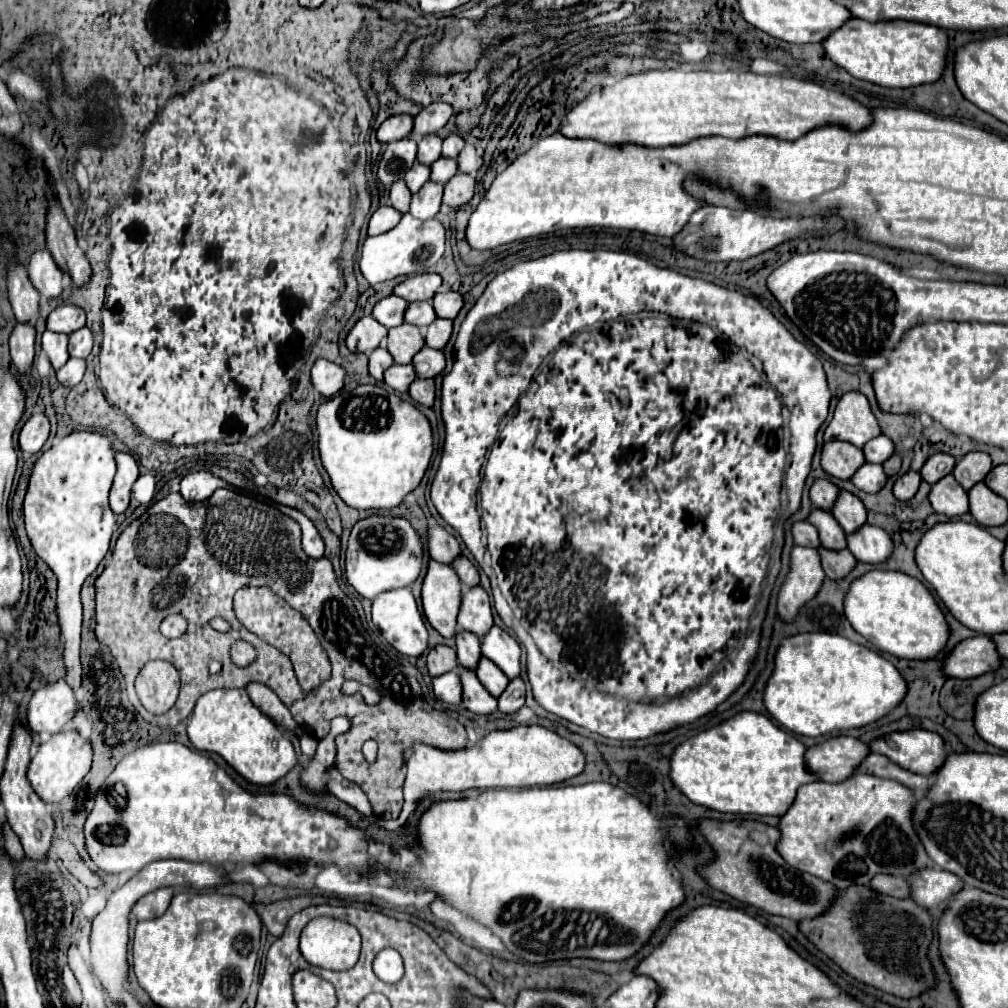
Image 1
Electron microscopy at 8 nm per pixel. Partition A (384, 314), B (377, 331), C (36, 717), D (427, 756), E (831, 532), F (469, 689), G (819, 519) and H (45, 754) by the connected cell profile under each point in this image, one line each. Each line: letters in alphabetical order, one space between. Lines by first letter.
A
B
C
D
E G
F
H

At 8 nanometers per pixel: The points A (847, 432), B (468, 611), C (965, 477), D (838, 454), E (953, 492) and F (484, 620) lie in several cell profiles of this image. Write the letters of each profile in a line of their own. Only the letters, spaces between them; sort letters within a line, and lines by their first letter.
A
B F
C
D
E

